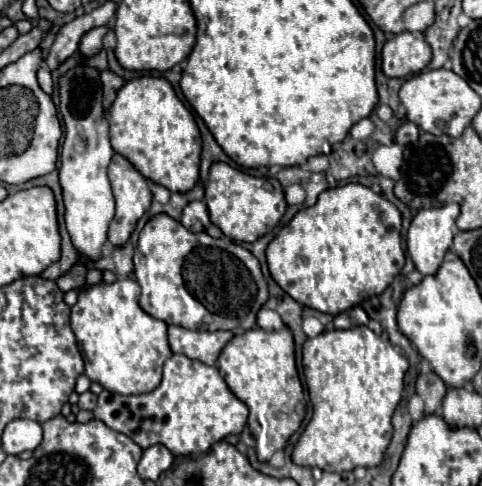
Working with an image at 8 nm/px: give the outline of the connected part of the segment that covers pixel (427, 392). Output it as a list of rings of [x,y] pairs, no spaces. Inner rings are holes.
[[[434,372],[420,374],[416,380],[416,394],[424,400],[424,414],[436,414],[446,394],[446,384]]]

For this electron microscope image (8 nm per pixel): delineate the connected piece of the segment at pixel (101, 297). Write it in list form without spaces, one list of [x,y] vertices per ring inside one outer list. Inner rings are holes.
[[[116,280],[112,284],[96,284],[84,292],[78,294],[78,302],[72,306],[72,332],[82,346],[86,370],[84,374],[98,382],[102,388],[114,394],[146,394],[152,392],[160,380],[162,380],[162,366],[166,358],[172,356],[172,350],[168,346],[168,334],[166,334],[166,322],[156,320],[148,316],[140,304],[140,286],[136,280]]]

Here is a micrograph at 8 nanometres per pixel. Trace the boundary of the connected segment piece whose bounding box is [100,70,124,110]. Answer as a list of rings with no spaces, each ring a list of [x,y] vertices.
[[[104,70],[104,72],[100,74],[100,80],[102,80],[102,94],[104,94],[102,104],[104,104],[104,110],[108,110],[108,108],[110,108],[110,104],[114,102],[114,98],[116,98],[118,90],[122,88],[122,84],[124,84],[124,82],[122,82],[116,74],[112,74],[110,70]]]

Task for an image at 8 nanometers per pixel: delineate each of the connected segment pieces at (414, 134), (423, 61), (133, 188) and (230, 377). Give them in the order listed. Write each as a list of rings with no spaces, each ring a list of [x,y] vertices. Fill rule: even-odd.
[[[404,120],[402,124],[400,124],[400,128],[396,130],[396,142],[398,144],[410,144],[410,142],[414,142],[414,140],[418,140],[418,126],[416,124],[412,124],[410,120]]]
[[[402,32],[392,36],[382,48],[382,72],[388,78],[404,78],[426,68],[432,50],[422,36]]]
[[[114,154],[108,178],[112,182],[112,192],[116,198],[116,216],[108,228],[108,242],[112,246],[126,244],[136,228],[136,222],[146,214],[152,202],[146,178],[122,156]]]
[[[284,326],[276,332],[266,332],[262,328],[240,332],[224,346],[216,366],[232,394],[248,406],[248,428],[256,438],[256,456],[260,462],[268,462],[270,456],[276,450],[282,450],[288,438],[300,428],[306,412],[290,330]]]

